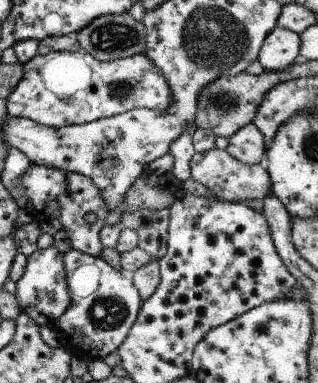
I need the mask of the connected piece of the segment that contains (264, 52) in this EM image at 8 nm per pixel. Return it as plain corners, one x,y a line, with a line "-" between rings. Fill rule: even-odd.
275,26
263,40
258,61
265,71
275,72
291,66
300,55
301,42
297,32

